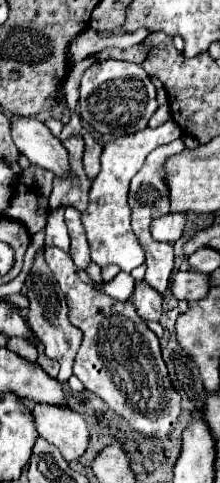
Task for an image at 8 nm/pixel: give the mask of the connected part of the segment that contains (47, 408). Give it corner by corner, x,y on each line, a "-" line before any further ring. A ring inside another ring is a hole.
39,403
33,407
33,417
39,435
53,443
67,461
79,459
89,441
89,429
85,419
71,407

